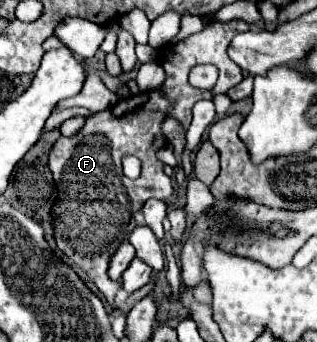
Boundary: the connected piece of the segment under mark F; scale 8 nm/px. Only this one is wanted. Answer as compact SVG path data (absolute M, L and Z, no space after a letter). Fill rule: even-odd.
M237 20L225 24L209 22L203 32L173 44L169 54L159 50L157 60L167 74L161 88L141 96L131 96L113 108L97 112L77 134L71 138L61 136L49 152L49 170L53 180L61 182L61 192L65 194L65 200L61 200L61 216L53 220L57 248L63 250L89 276L111 306L115 304L115 294L121 284L113 282L107 276L107 270L111 256L117 252L117 242L121 246L127 236L127 228L135 228L133 212L139 212L143 202L149 198L165 200L173 192L171 178L163 172L165 164L157 158L157 150L169 144L169 138L161 130L163 120L175 118L181 128L187 130L191 124L191 108L197 100L213 100L215 94L227 94L243 80L241 68L227 56L227 46L235 34L247 30L249 26ZM197 64L215 64L219 68L219 80L213 90L199 90L187 82L189 70ZM129 154L137 156L143 164L137 180L127 178L121 168L123 156Z

